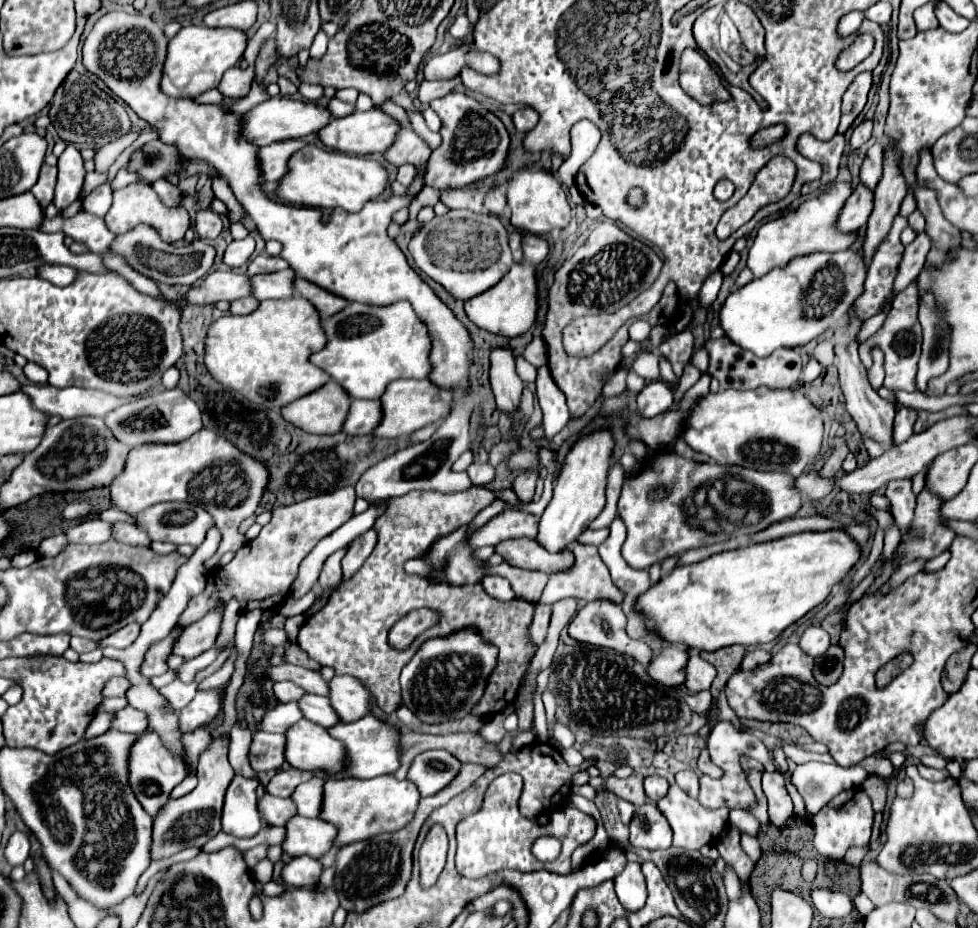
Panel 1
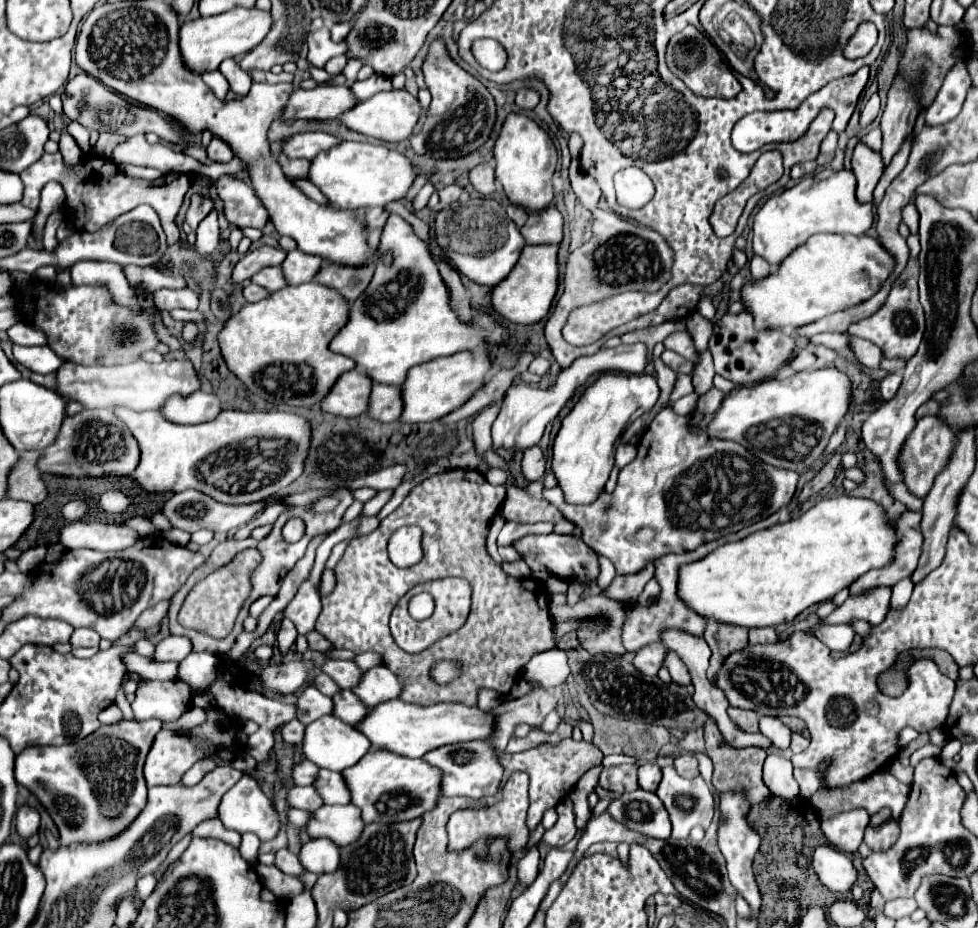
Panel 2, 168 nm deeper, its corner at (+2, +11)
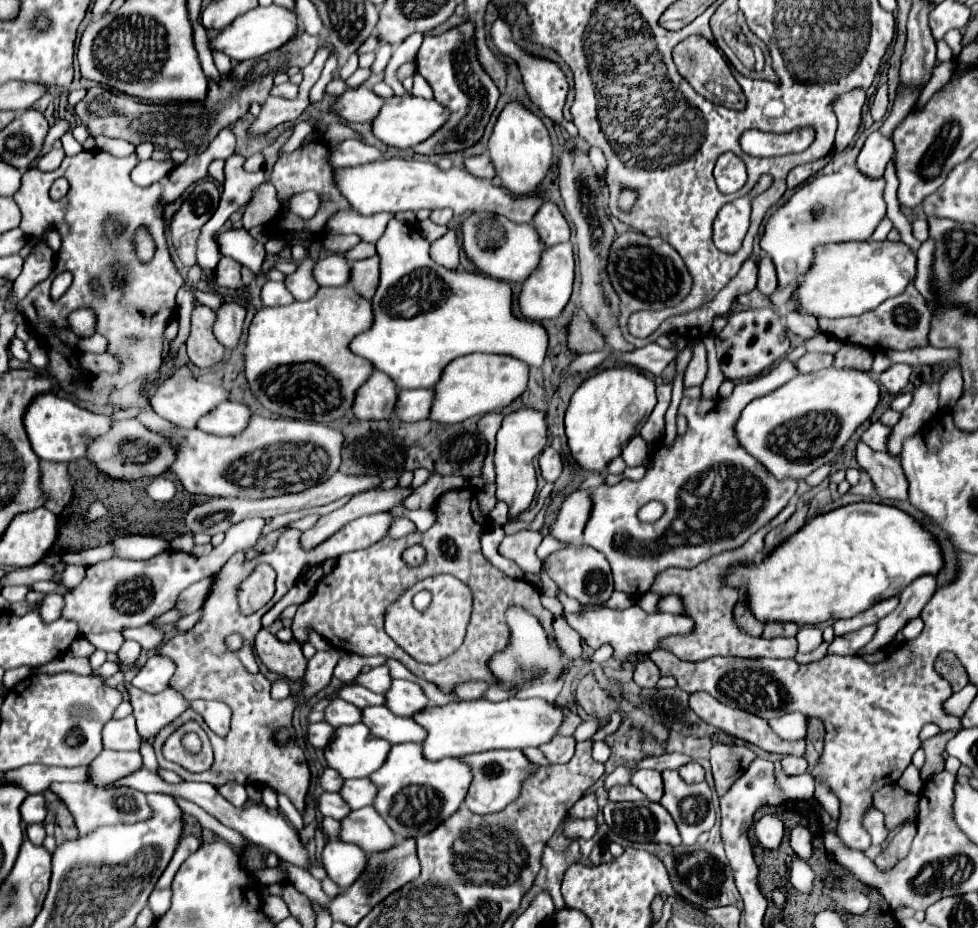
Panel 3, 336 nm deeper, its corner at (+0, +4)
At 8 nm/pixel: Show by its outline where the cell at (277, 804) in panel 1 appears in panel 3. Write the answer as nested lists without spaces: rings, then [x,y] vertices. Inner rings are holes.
[[[322,794],[318,798],[318,812],[322,816],[330,816],[330,818],[342,820],[350,812],[350,808],[344,804],[344,800],[340,800],[338,794]]]

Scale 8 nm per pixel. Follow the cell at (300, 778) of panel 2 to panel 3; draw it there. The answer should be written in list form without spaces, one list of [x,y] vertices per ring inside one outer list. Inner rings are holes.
[[[326,768],[326,770],[322,772],[322,776],[320,776],[320,788],[322,788],[324,792],[338,792],[342,782],[344,782],[344,780],[342,780],[342,778],[338,776],[338,772],[332,770],[332,768]]]

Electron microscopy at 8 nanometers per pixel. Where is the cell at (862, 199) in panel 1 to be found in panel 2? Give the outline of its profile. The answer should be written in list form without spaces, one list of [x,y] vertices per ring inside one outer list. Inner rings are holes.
[[[858,141],[856,149],[854,149],[854,155],[852,155],[852,171],[858,179],[858,189],[856,189],[858,201],[860,203],[870,203],[872,201],[872,191],[874,191],[878,179],[884,173],[880,151],[874,151],[868,145],[864,145],[862,141]]]

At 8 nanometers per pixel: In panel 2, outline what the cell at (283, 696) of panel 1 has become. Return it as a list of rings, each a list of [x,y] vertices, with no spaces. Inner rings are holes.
[[[318,671],[318,673],[316,673],[314,685],[316,685],[324,695],[330,695],[330,697],[334,697],[334,693],[340,693],[340,691],[342,691],[342,689],[332,681],[332,677],[328,677],[324,671]]]

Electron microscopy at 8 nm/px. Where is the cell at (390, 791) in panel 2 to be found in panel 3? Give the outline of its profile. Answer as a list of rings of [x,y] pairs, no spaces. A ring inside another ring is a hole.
[[[414,742],[394,744],[382,768],[372,772],[368,778],[378,788],[374,808],[386,820],[386,824],[392,828],[398,840],[426,834],[432,828],[436,828],[436,824],[452,816],[452,812],[456,812],[464,802],[468,784],[472,782],[472,774],[460,760],[456,758],[444,758],[438,762],[424,760],[420,744]]]

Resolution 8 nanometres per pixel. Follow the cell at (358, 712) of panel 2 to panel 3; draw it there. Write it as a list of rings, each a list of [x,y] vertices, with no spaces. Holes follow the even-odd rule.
[[[384,706],[362,708],[362,724],[366,724],[374,736],[380,736],[390,744],[420,742],[424,738],[424,730],[412,718],[396,716]]]

